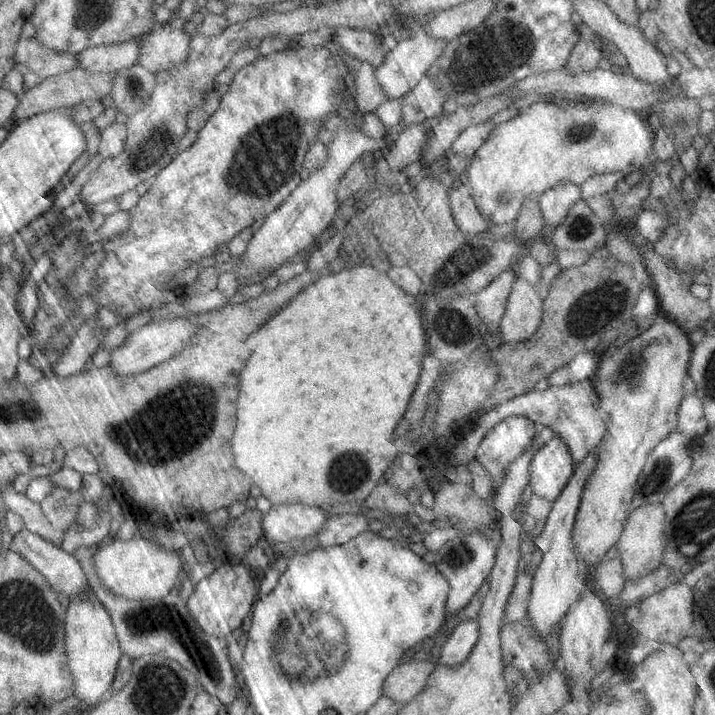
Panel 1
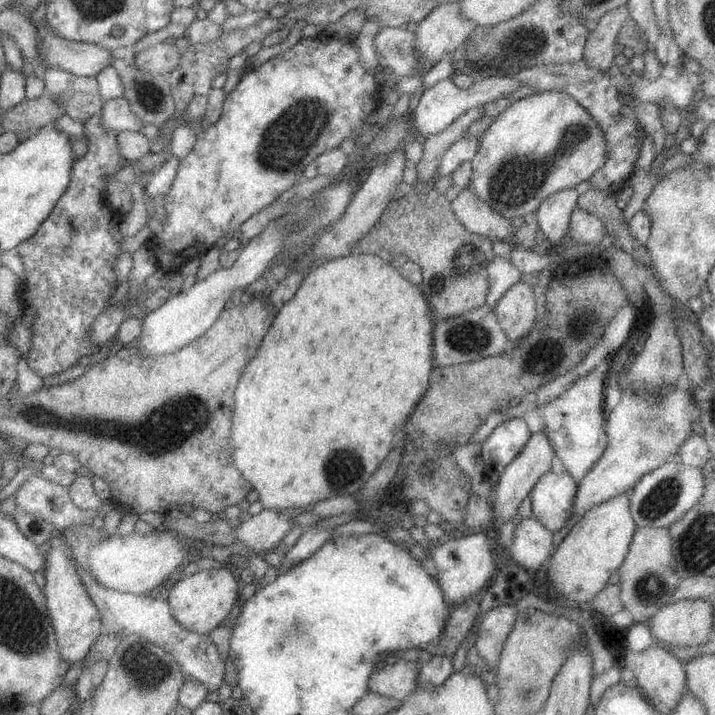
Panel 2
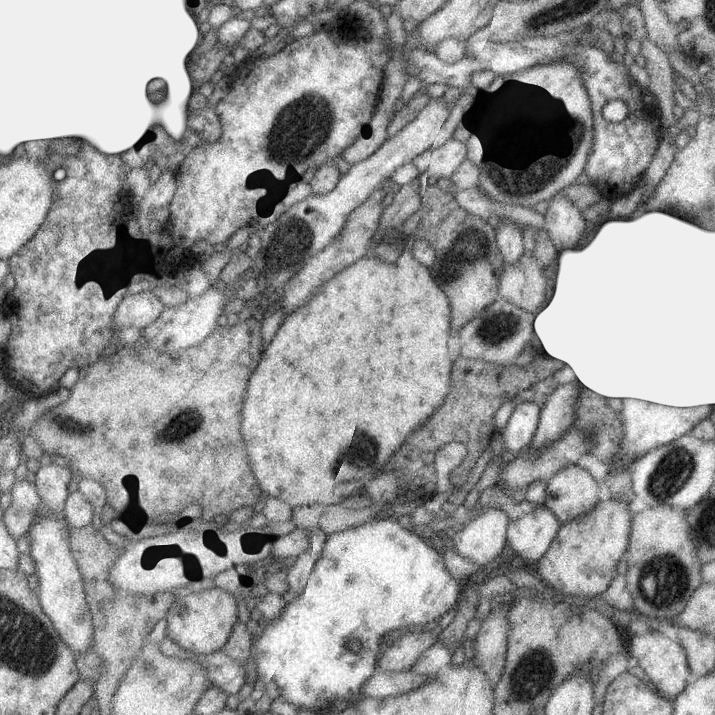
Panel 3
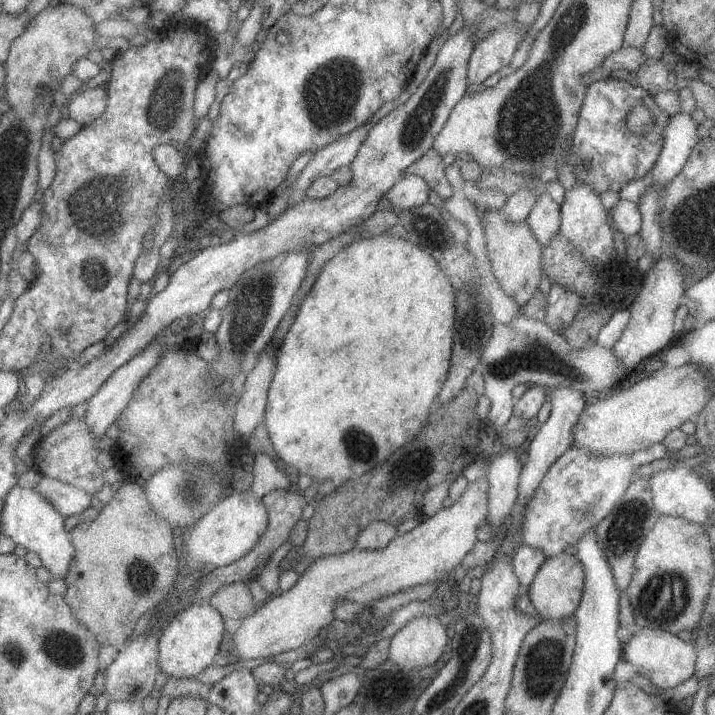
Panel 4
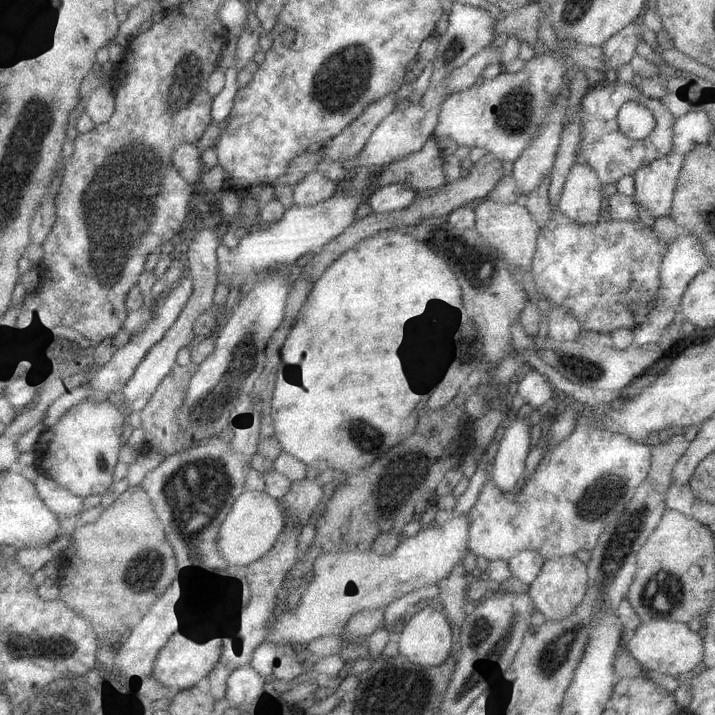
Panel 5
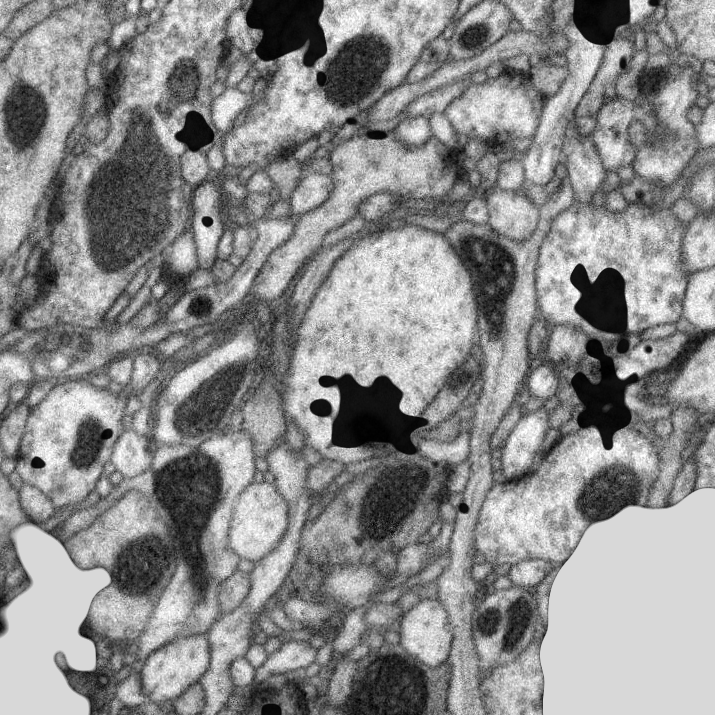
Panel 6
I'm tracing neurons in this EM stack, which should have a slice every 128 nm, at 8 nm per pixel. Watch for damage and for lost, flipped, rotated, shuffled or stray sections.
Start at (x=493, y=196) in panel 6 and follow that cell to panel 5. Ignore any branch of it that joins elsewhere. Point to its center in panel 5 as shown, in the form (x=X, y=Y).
(x=509, y=228)

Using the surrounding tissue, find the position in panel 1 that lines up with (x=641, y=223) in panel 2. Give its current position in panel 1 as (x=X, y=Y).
(x=644, y=225)

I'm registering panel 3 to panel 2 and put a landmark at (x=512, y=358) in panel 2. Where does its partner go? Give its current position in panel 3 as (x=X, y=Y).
(x=524, y=346)

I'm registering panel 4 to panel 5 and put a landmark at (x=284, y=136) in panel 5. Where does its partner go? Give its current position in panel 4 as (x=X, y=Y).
(x=283, y=137)

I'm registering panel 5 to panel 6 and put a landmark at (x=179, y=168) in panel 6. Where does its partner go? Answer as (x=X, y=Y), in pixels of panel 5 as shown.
(x=183, y=165)

